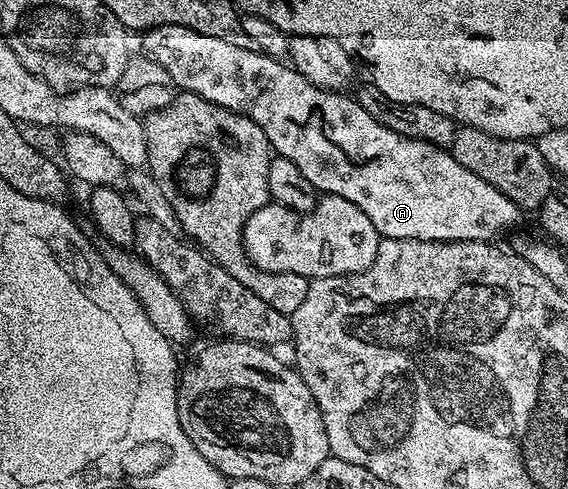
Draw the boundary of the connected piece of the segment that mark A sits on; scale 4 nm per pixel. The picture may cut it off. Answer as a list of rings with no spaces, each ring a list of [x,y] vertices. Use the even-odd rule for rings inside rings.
[[[184,26],[149,28],[141,39],[143,39],[143,52],[164,67],[179,90],[187,94],[201,96],[214,105],[224,107],[227,111],[236,111],[239,115],[245,115],[247,119],[254,121],[254,125],[258,125],[258,129],[262,129],[262,133],[266,133],[268,145],[277,156],[289,158],[295,165],[298,165],[298,169],[301,170],[303,176],[306,177],[307,181],[310,181],[310,185],[317,192],[329,192],[329,194],[338,197],[346,197],[348,201],[354,201],[354,205],[358,205],[358,209],[362,209],[362,213],[366,213],[366,217],[370,217],[370,221],[374,221],[374,229],[378,229],[378,233],[383,238],[417,239],[418,241],[470,241],[471,239],[492,241],[497,238],[495,235],[500,235],[503,231],[509,230],[508,232],[511,232],[513,230],[511,227],[522,218],[520,208],[516,207],[502,193],[498,193],[498,189],[494,189],[494,185],[486,185],[486,181],[482,181],[482,177],[474,177],[474,173],[462,169],[462,165],[458,165],[458,161],[454,161],[451,150],[436,147],[434,143],[412,140],[410,137],[394,133],[393,129],[388,129],[386,125],[379,124],[370,113],[366,113],[366,109],[351,94],[327,91],[318,85],[312,85],[310,81],[306,81],[306,77],[302,77],[302,73],[298,73],[295,67],[287,62],[272,59],[260,51],[238,48],[230,45],[230,41],[218,41],[218,37],[208,37],[205,34],[194,33],[193,30],[188,30]]]

